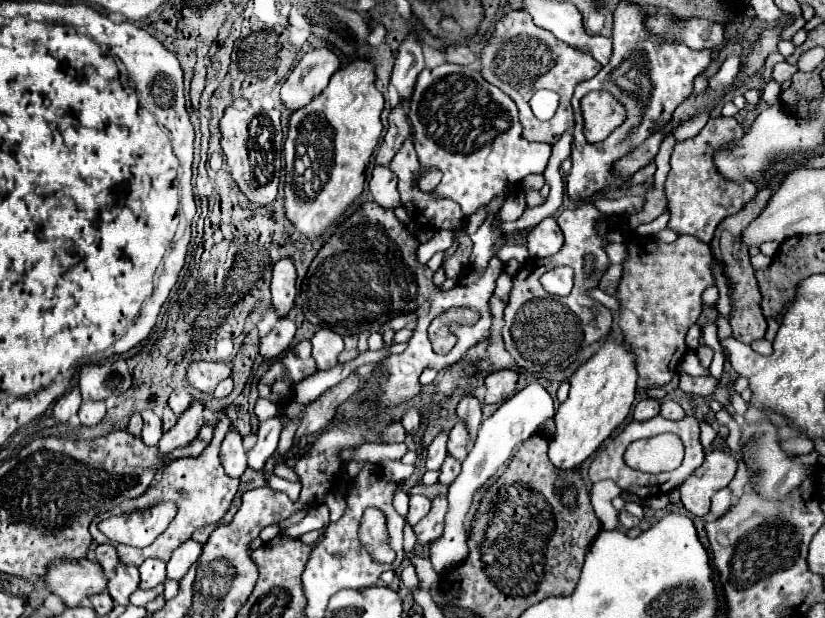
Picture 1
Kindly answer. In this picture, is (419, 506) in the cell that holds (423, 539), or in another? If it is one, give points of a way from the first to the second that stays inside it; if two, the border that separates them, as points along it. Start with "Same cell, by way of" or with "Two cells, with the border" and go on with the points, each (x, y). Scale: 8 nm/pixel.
Two cells, with the border (413, 526), (416, 525), (418, 521), (421, 521), (424, 517), (426, 517), (426, 515), (430, 512), (431, 502)

